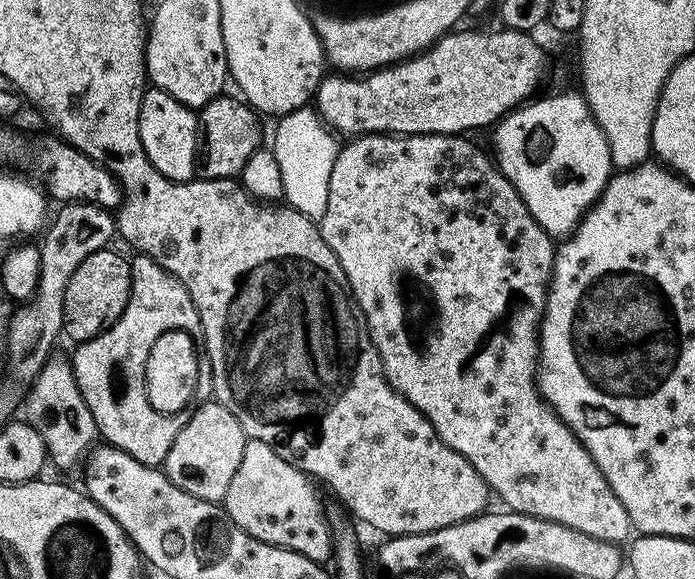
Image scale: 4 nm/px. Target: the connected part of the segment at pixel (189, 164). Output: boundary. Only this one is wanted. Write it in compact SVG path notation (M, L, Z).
M152 86L147 89L140 107L140 137L146 158L166 178L187 182L198 172L198 116L166 90Z

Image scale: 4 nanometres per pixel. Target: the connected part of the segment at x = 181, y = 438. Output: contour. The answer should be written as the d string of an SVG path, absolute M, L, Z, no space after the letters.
M204 402L199 407L196 413L189 415L186 426L178 430L178 438L174 438L174 446L170 446L162 469L169 480L187 494L219 505L242 463L246 437L238 418L234 418L226 406Z

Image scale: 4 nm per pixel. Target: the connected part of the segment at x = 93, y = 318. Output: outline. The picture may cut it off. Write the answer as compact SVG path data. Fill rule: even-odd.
M109 246L90 254L66 285L66 306L64 307L63 335L69 336L72 342L92 340L102 334L126 310L126 302L130 302L132 289L132 261L126 255L115 252L115 247Z

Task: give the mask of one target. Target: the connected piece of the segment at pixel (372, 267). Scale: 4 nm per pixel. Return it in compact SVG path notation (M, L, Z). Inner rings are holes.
M373 134L370 136L358 136L347 141L348 144L339 149L334 158L334 170L330 170L330 194L326 198L326 214L322 214L322 218L318 222L318 227L322 238L326 242L326 246L330 246L330 250L334 250L334 254L338 258L338 262L342 266L342 270L346 274L346 278L352 287L354 298L358 302L358 306L362 310L362 314L368 323L368 329L372 335L374 346L378 350L378 354L382 358L382 366L386 378L394 386L396 392L400 392L403 396L420 411L425 418L434 426L434 430L438 434L438 438L442 438L442 442L446 442L446 446L450 446L450 450L458 450L458 454L462 454L462 458L466 458L466 462L470 462L470 466L474 466L474 470L478 470L480 477L486 481L489 489L493 493L496 492L505 500L507 507L514 512L521 512L527 516L537 516L543 520L550 522L558 522L562 526L570 526L574 530L578 530L582 534L590 534L590 538L598 538L602 542L610 542L617 546L623 545L623 540L629 539L628 532L633 531L630 522L630 514L626 514L626 506L622 506L622 502L618 498L618 494L614 494L614 490L610 486L610 482L606 482L606 478L602 474L602 470L598 470L598 466L594 462L594 458L590 458L590 454L586 450L586 446L582 446L582 442L575 436L572 431L564 425L562 418L552 409L548 401L540 394L538 387L538 365L540 362L540 321L544 319L544 307L548 305L548 286L552 283L552 263L556 261L556 248L554 247L553 237L545 232L539 222L526 210L526 202L522 202L522 198L518 194L518 190L514 190L514 186L508 179L500 173L499 167L494 163L493 157L488 156L476 144L468 141L469 137L464 134L455 136L443 136L442 134L426 134L425 136L401 136L399 134Z

